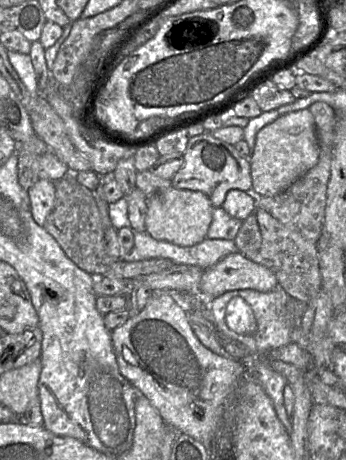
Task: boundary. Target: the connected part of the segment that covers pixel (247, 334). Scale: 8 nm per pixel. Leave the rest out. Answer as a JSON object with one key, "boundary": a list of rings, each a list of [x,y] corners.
{"boundary":[[[277,287],[268,293],[253,289],[229,291],[209,303],[209,317],[215,328],[227,337],[242,343],[257,358],[241,361],[248,363],[249,371],[263,385],[281,422],[289,422],[290,419],[284,405],[284,389],[287,381],[271,368],[271,361],[266,356],[271,351],[291,343],[291,332],[294,327],[287,309],[288,300],[289,295]]]}

